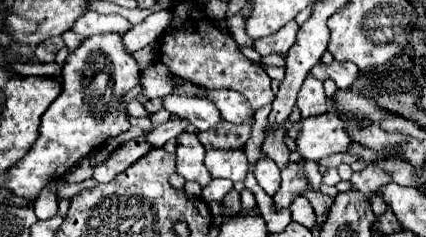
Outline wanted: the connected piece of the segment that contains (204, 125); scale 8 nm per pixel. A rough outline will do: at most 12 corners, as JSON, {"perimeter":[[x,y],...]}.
{"perimeter":[[164,96],[164,108],[196,126],[198,132],[222,122],[206,98]]}

